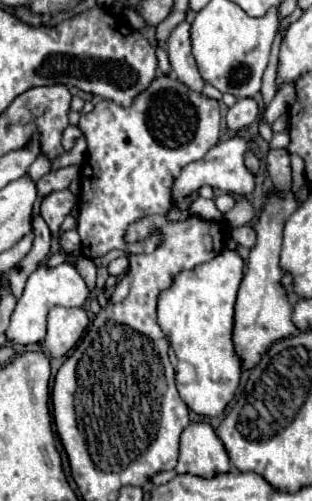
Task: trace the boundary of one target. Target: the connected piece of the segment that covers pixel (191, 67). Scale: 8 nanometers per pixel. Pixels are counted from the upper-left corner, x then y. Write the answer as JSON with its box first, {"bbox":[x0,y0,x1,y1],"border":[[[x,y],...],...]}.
{"bbox":[168,20,204,93],"border":[[[184,20],[178,24],[176,31],[168,41],[168,57],[176,79],[188,85],[192,91],[200,93],[204,87],[204,79],[200,79],[200,71],[196,71],[196,59],[192,59],[192,43],[190,43],[190,25]]]}

